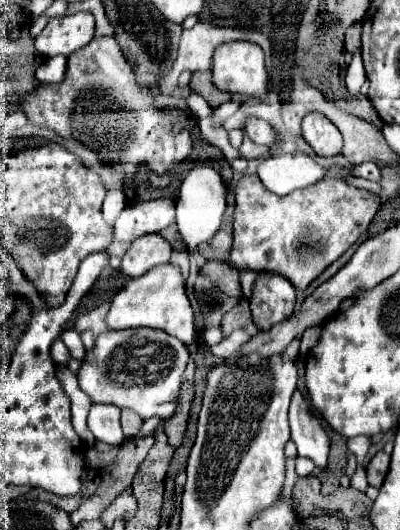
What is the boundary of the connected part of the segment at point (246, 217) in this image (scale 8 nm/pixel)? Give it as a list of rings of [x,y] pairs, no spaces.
[[[332,165],[318,183],[278,197],[262,185],[258,175],[244,175],[234,190],[232,267],[248,267],[256,273],[278,273],[298,289],[306,289],[330,263],[356,243],[362,233],[366,233],[380,209],[380,197],[356,187],[350,179],[354,179],[354,165]]]

